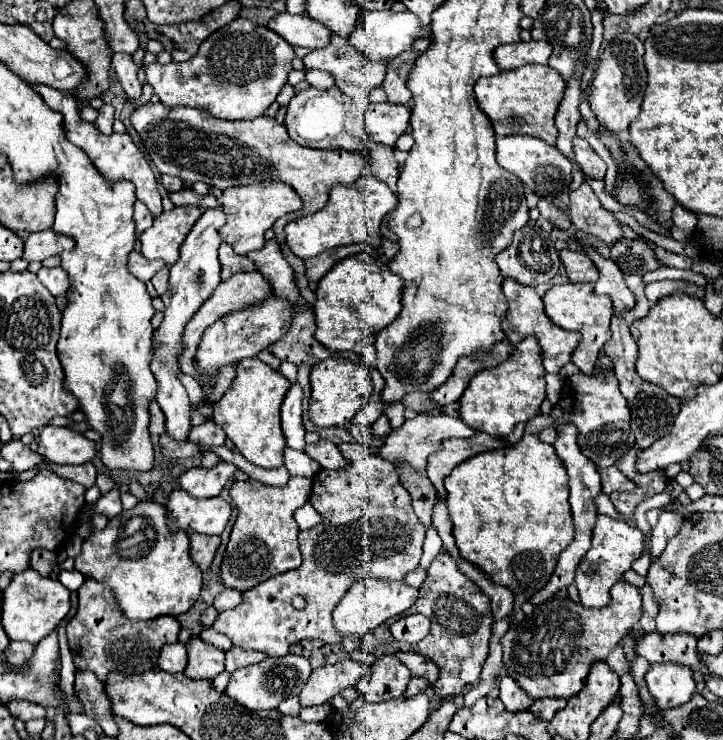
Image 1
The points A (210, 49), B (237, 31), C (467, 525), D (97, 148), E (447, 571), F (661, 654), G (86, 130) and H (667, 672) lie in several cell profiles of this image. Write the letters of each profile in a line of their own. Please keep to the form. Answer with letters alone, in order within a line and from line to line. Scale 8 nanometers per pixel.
A B
C
D G
E
F
H

